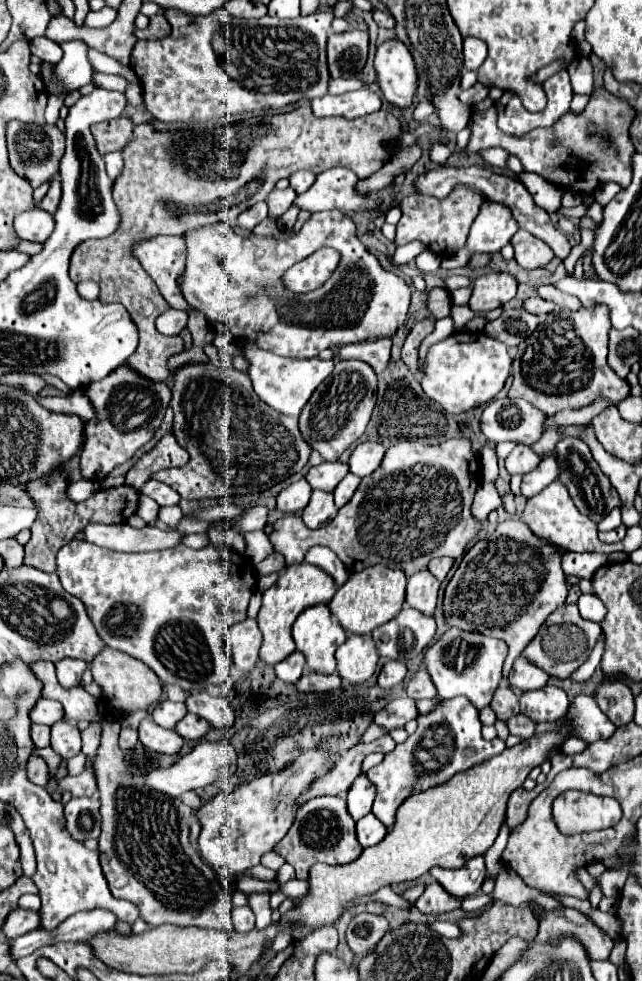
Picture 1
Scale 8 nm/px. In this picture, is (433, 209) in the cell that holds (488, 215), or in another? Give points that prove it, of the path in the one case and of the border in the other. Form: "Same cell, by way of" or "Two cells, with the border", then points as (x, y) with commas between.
Two cells, with the border (443, 258), (457, 255), (459, 250), (462, 250), (467, 245), (470, 228), (476, 215), (479, 213), (480, 203), (483, 203), (484, 199)

